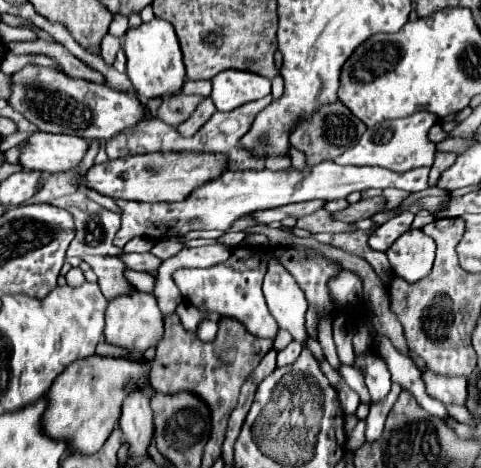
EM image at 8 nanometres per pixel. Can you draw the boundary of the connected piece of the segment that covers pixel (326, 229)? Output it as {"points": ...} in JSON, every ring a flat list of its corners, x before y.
{"points":[[319,209,311,215,305,215,305,217,299,217,297,219,297,225,299,229,307,229,309,233,339,233,339,231,353,231,353,227,349,223,343,223,343,221,333,221,331,213]]}

